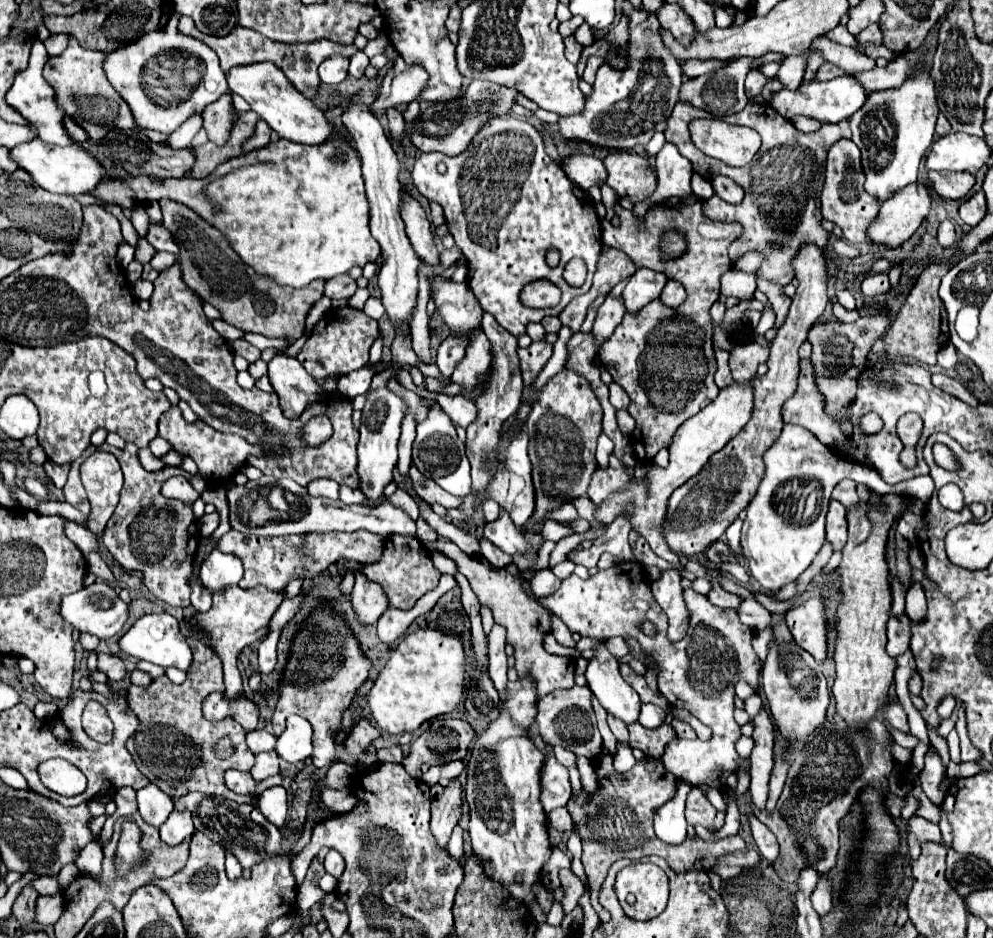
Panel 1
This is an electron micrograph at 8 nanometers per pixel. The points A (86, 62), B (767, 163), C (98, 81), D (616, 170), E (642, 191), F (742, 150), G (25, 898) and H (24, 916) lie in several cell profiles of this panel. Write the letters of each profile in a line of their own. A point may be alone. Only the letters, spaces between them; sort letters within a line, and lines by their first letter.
A C
B
D E
F
G H

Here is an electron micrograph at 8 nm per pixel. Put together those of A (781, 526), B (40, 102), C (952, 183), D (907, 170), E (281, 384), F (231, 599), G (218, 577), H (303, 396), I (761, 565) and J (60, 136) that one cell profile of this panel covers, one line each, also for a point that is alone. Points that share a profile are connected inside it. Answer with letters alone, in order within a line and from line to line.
A I
B J
C
D
E H
F
G

